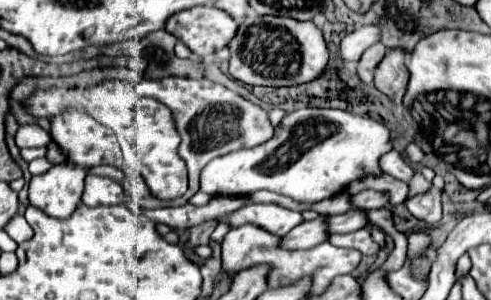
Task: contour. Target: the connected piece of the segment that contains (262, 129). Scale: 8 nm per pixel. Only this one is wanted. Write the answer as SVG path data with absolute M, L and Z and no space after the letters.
M161 78L161 80L145 80L137 82L137 90L145 96L157 98L167 108L171 108L177 132L181 136L179 156L185 158L189 170L189 190L175 200L159 200L149 194L145 180L139 174L131 174L131 180L137 184L137 202L147 208L163 208L163 206L183 206L197 190L199 190L199 174L201 170L217 156L229 154L239 148L253 148L273 136L273 126L267 118L267 112L249 100L237 96L225 86L211 80L189 80L189 78Z

